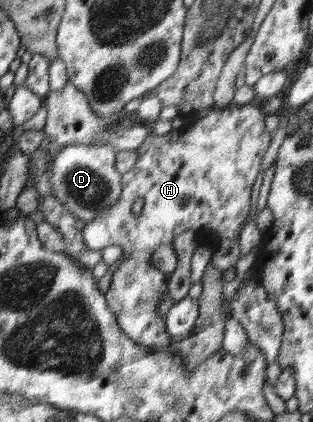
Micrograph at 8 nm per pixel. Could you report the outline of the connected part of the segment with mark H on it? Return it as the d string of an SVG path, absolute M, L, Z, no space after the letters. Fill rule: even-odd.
M244 105L244 106L234 106L233 108L224 108L220 110L212 110L206 115L206 117L202 117L202 119L198 119L196 123L191 125L184 125L183 122L179 122L175 129L172 129L167 135L163 137L157 137L155 134L150 135L140 147L138 147L138 161L126 172L121 174L121 196L119 200L115 203L115 205L106 212L106 216L100 216L96 218L96 220L92 220L86 224L83 230L83 242L87 245L88 250L105 248L109 245L120 245L123 249L125 261L121 267L119 267L111 277L111 284L106 291L106 298L108 309L112 310L112 313L115 313L115 317L118 319L119 328L123 330L124 333L127 333L127 336L132 338L134 344L137 345L151 345L151 347L155 347L156 349L164 349L172 344L171 337L166 333L166 324L164 317L157 313L157 307L163 298L163 295L168 292L168 281L169 276L165 274L163 271L156 269L154 265L151 264L151 255L152 252L155 252L155 249L162 244L170 244L172 245L172 241L176 235L180 235L183 231L192 230L202 231L208 234L208 237L215 236L216 243L217 237L224 238L236 238L235 233L236 229L240 227L240 229L244 229L242 223L246 225L247 222L244 222L246 219L246 215L249 216L248 211L250 211L250 195L252 195L252 185L254 185L254 181L256 181L256 177L258 177L258 169L260 169L260 163L264 161L264 155L266 155L266 149L268 149L268 145L270 145L270 135L266 133L266 125L264 125L264 115L262 115L263 111L260 111L258 107L254 107L254 105ZM136 199L144 199L144 209L140 211L140 213L132 213L132 205L136 203Z

